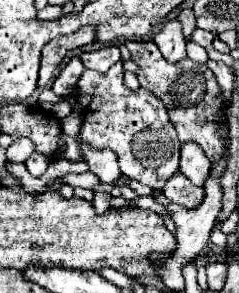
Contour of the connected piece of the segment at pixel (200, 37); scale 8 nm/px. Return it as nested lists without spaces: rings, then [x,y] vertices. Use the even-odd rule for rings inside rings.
[[[196,27],[194,29],[194,33],[190,35],[190,41],[194,41],[194,43],[198,43],[198,45],[202,45],[204,49],[212,49],[212,41],[214,41],[214,35],[210,33],[210,31],[204,31],[204,29],[200,29],[200,27]]]

